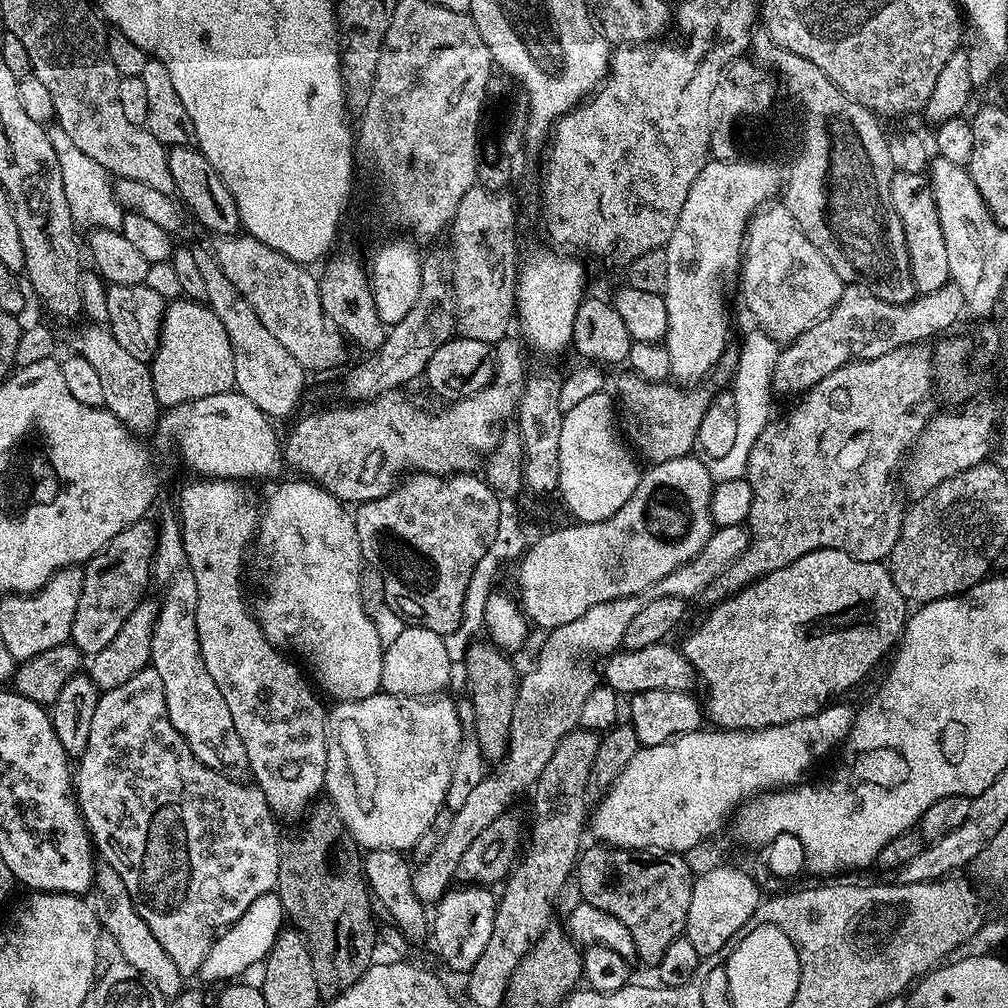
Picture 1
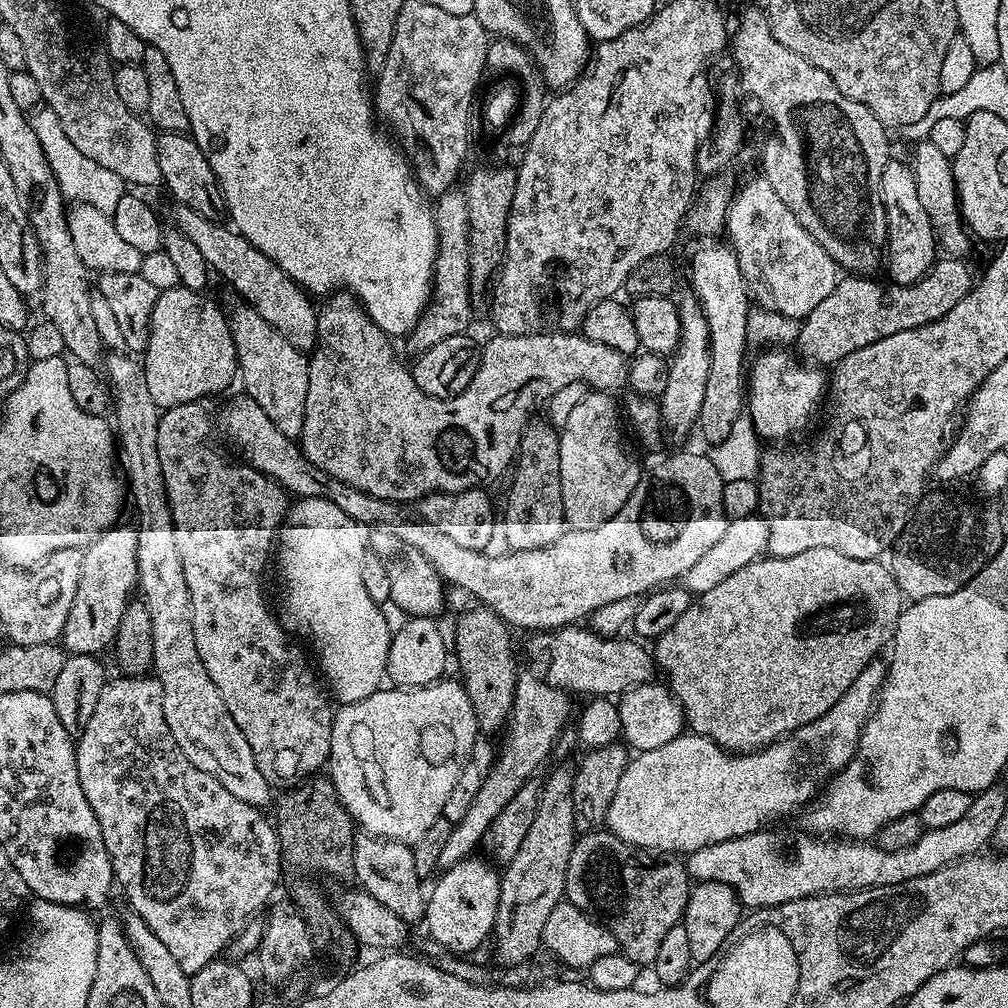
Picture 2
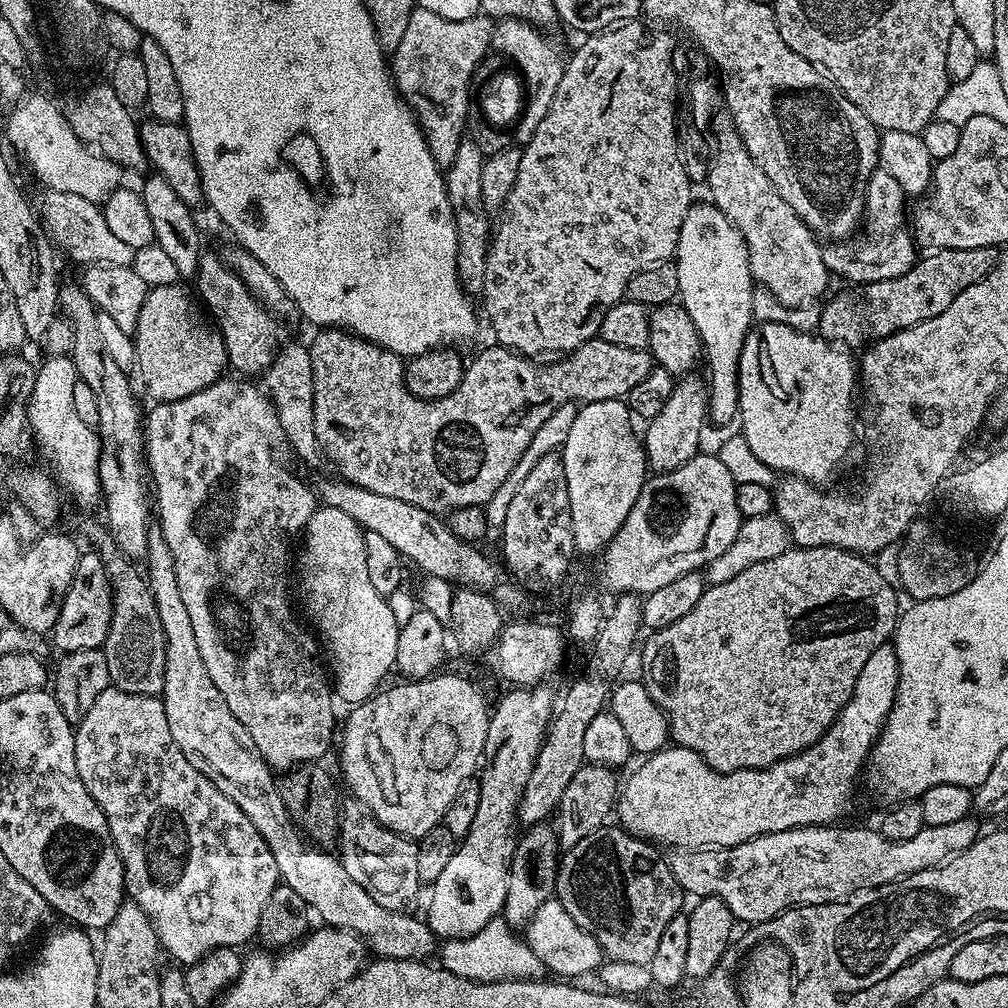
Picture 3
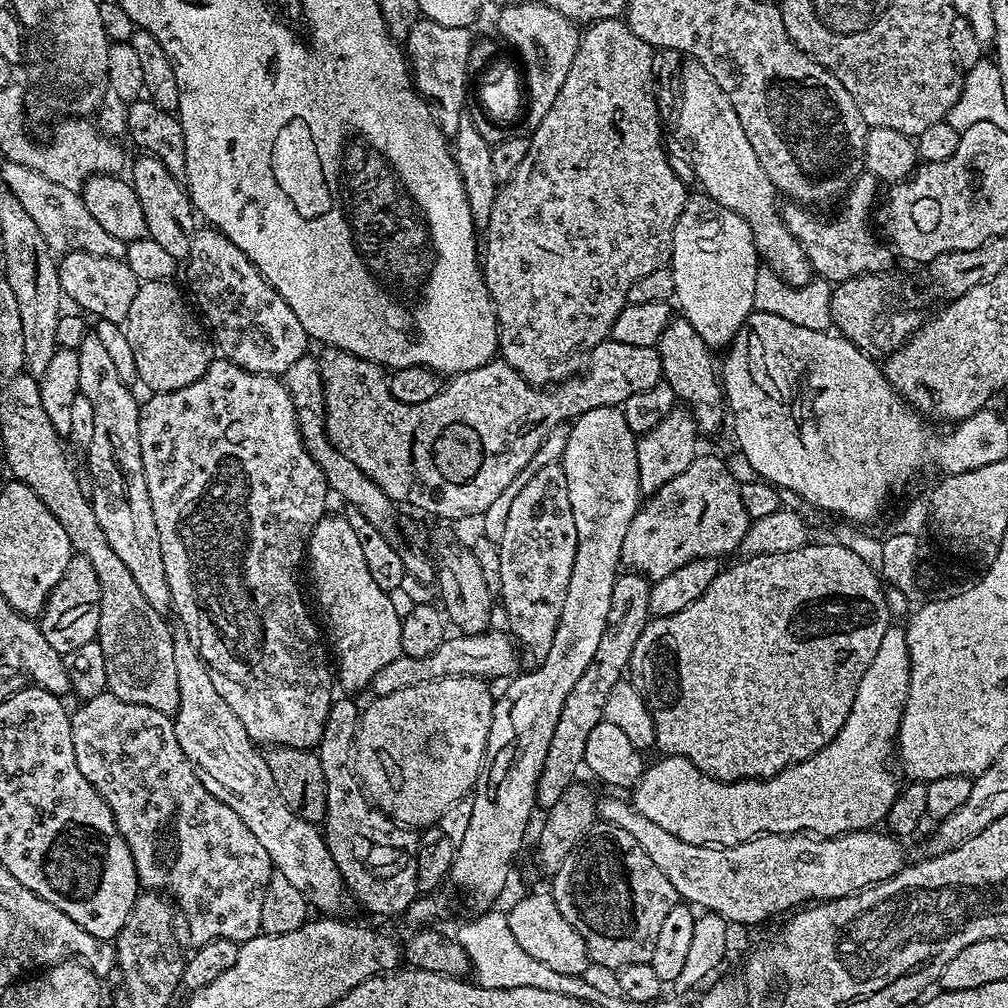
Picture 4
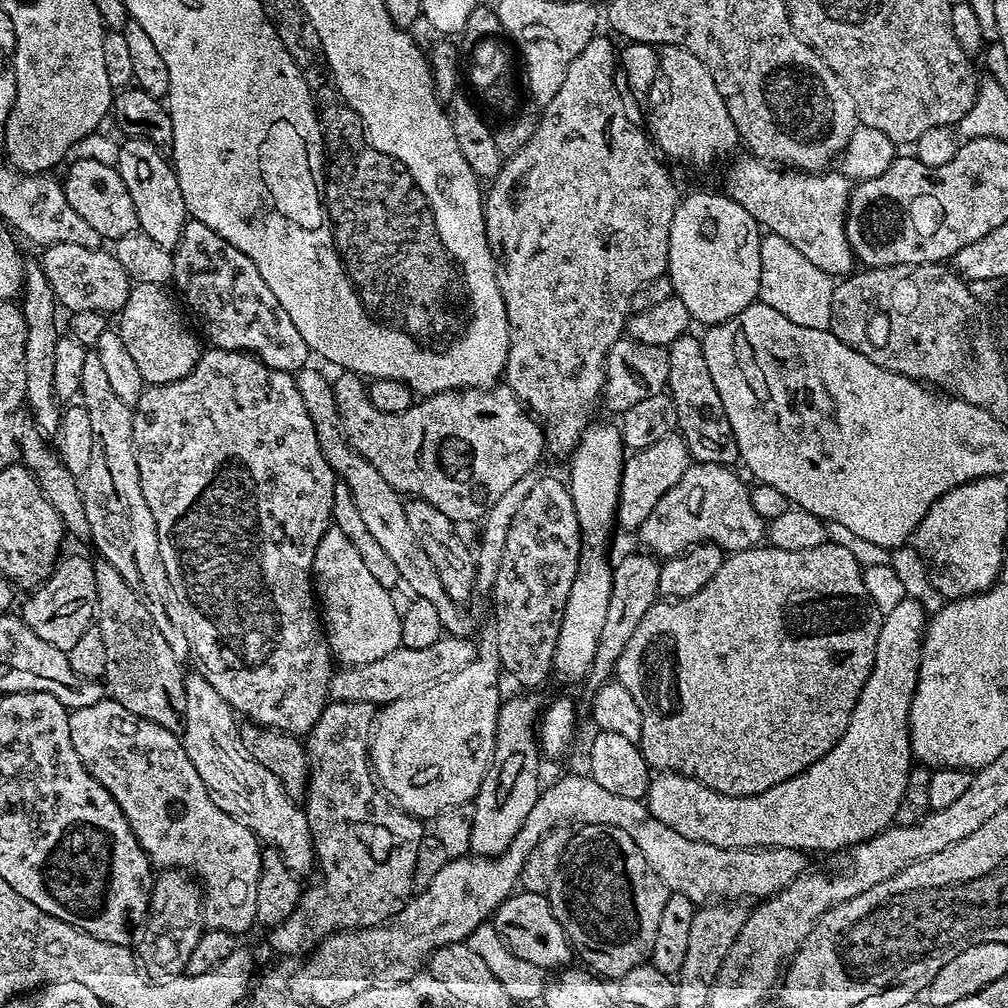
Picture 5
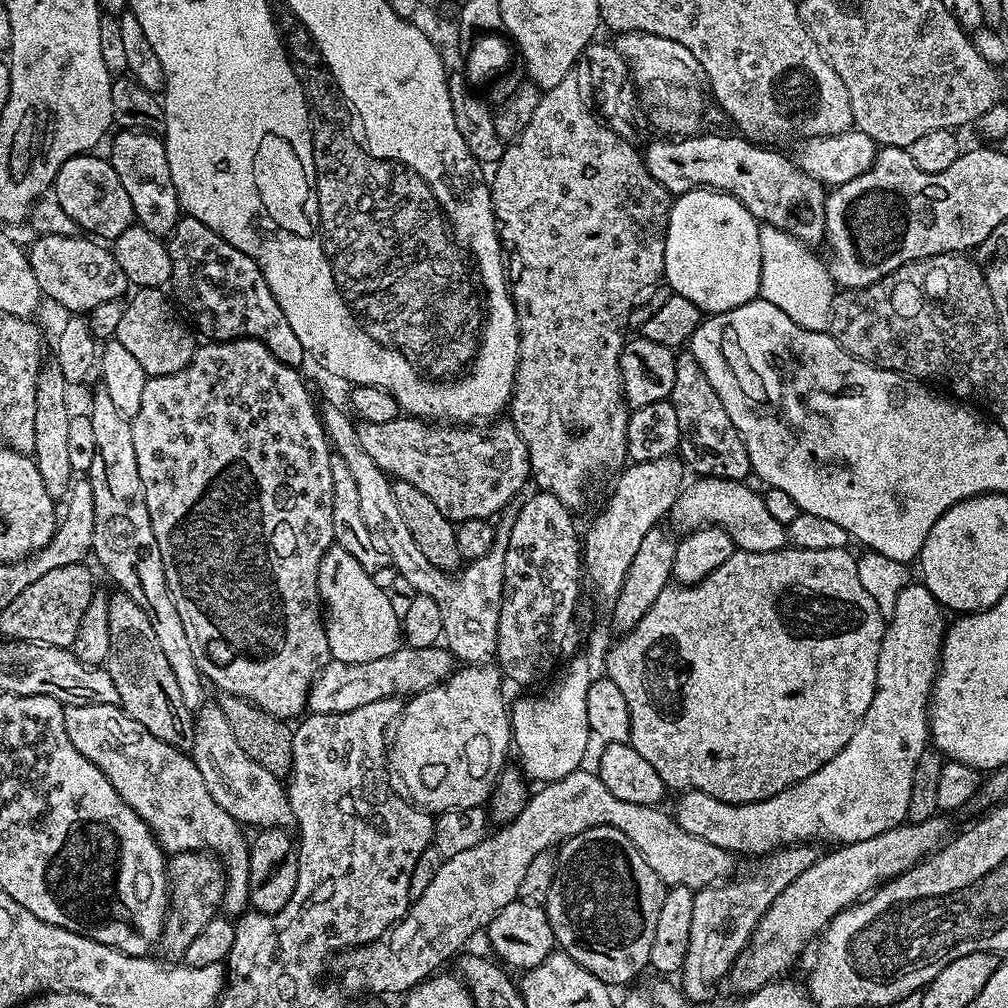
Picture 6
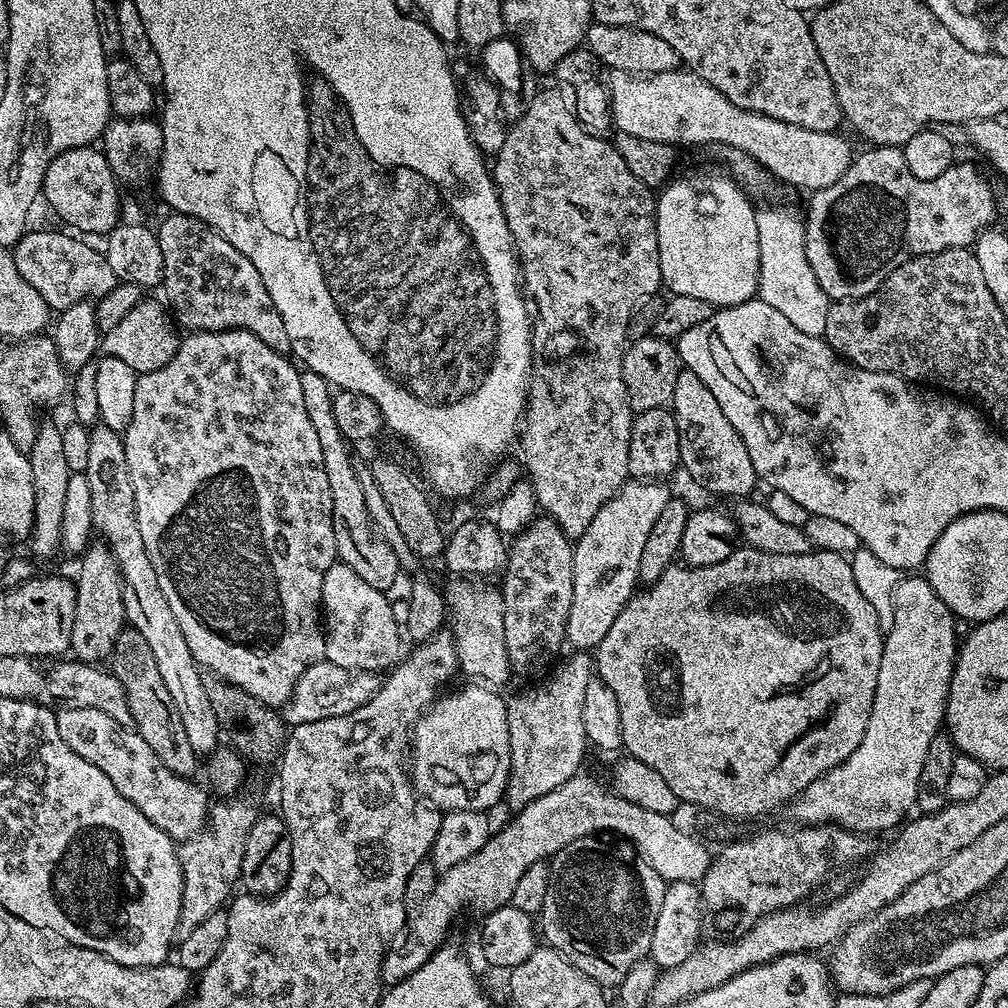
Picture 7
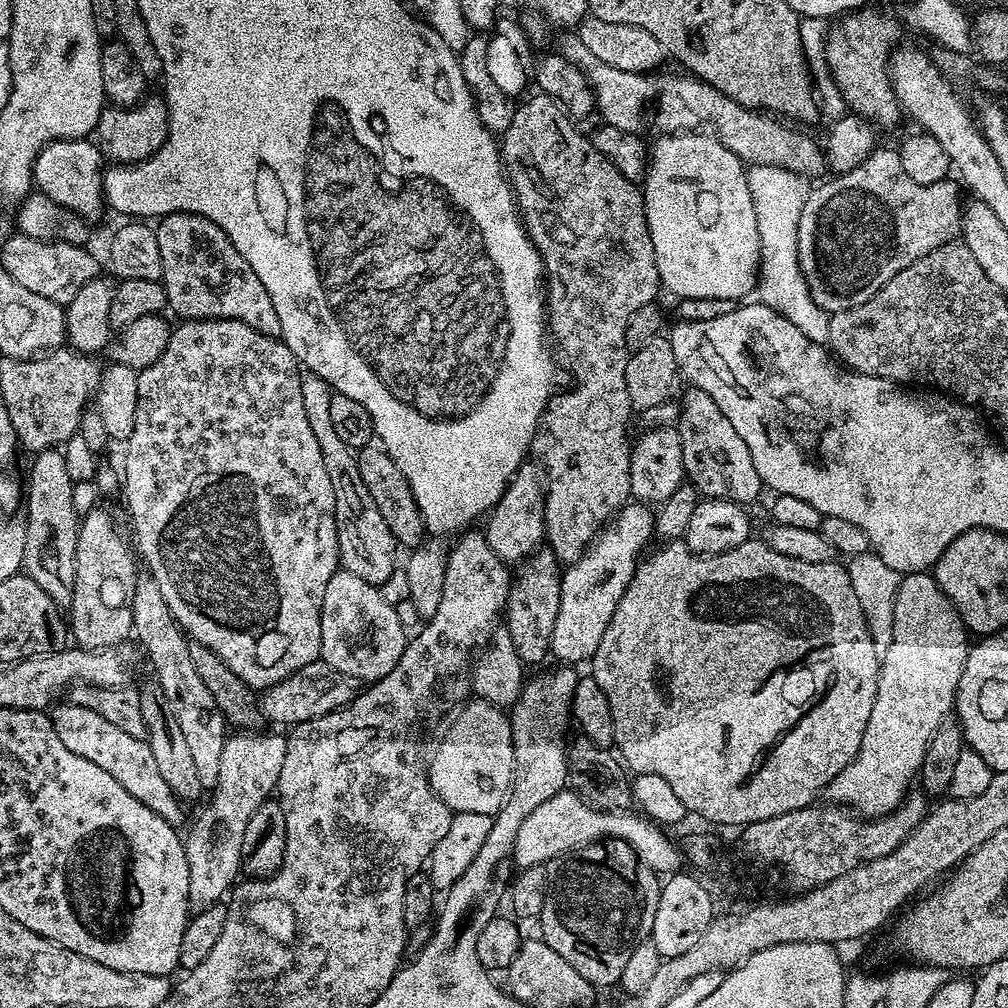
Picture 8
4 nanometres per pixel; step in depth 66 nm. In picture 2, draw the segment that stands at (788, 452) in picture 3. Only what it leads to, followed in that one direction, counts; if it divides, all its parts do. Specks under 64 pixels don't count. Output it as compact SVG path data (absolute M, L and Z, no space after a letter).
M764 350L757 356L760 357L753 368L751 365L746 380L747 413L752 417L752 425L761 441L791 441L788 439L795 432L802 431L811 422L812 415L822 408L826 396L826 376L815 367L805 366L795 355L792 357L788 350Z

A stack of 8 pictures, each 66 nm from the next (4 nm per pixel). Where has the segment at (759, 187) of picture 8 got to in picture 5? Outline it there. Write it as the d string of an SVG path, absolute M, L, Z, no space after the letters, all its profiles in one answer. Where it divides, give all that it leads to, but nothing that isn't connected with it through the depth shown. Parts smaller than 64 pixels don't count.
M771 234L765 235L760 241L760 295L759 303L778 310L778 314L786 314L790 322L798 322L798 326L830 329L830 302L832 301L833 277L826 275L810 258L798 254L786 238L778 238Z

